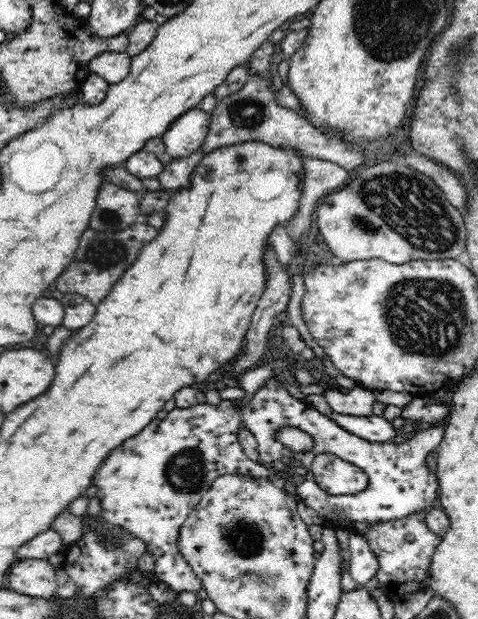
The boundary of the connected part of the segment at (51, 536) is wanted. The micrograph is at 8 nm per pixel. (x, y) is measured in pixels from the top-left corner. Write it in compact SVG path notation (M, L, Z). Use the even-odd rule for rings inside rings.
M54 530L37 534L31 541L26 542L16 552L16 561L24 559L49 560L51 556L62 552L66 542Z

